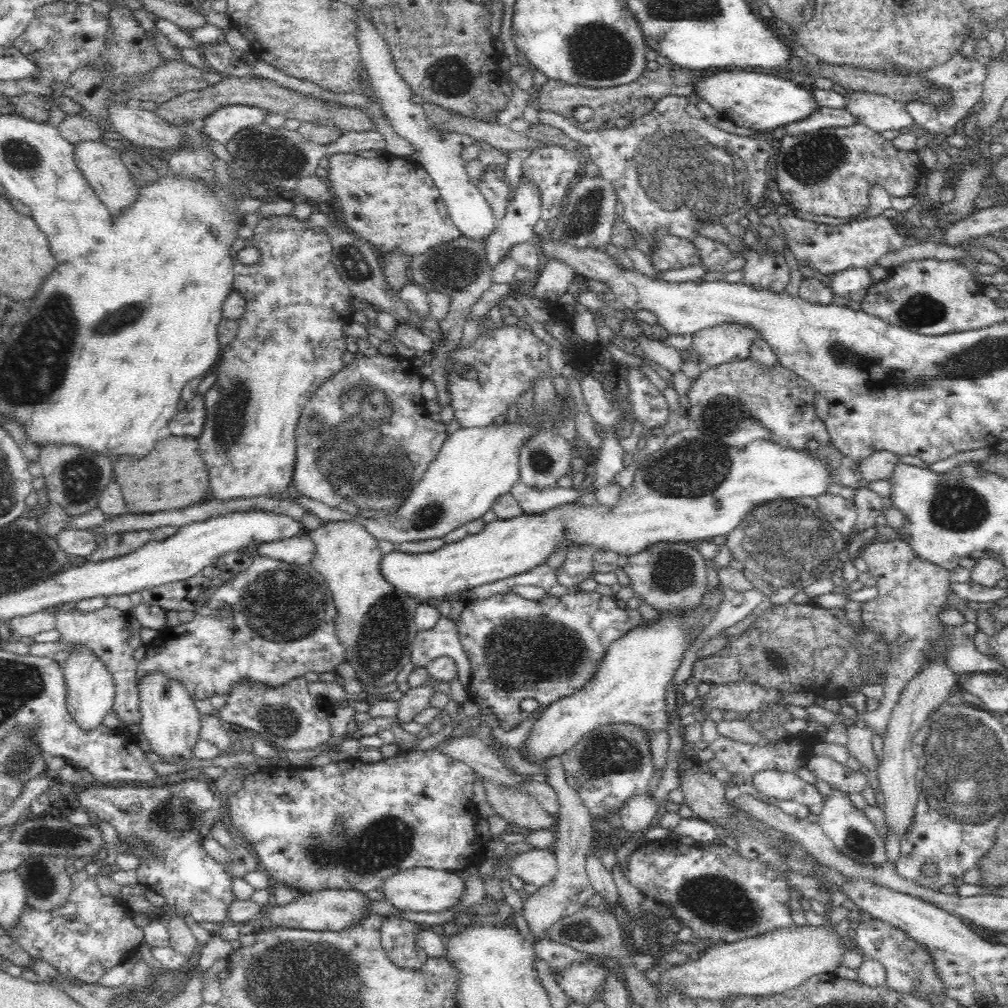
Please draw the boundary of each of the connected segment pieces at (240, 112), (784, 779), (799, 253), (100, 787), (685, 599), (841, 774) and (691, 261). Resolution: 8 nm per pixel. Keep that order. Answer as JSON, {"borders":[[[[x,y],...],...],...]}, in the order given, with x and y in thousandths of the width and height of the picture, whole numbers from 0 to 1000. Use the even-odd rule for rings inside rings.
{"borders":[[[[231,103],[215,107],[207,113],[197,124],[201,133],[205,133],[210,139],[224,143],[240,126],[259,122],[267,109]]],[[[756,764],[748,768],[747,784],[752,784],[764,792],[773,792],[781,797],[793,796],[797,798],[801,807],[813,808],[817,800],[817,791],[813,789],[808,779],[800,777],[790,768],[783,765]]],[[[787,213],[774,214],[773,219],[780,234],[779,241],[794,261],[794,266],[802,264],[820,274],[843,266],[864,265],[879,252],[889,251],[898,245],[897,234],[891,232],[889,224],[877,213],[847,218],[833,224],[802,220]]],[[[198,770],[157,781],[113,780],[93,776],[80,783],[76,782],[76,790],[82,802],[85,802],[93,813],[109,816],[115,822],[119,832],[137,830],[146,839],[156,843],[156,848],[139,852],[139,858],[134,863],[137,876],[160,887],[167,898],[185,905],[196,916],[226,915],[226,899],[234,892],[229,878],[230,871],[222,864],[222,859],[210,852],[200,840],[200,833],[208,830],[210,819],[213,819],[214,815],[225,813],[223,800],[212,784],[209,774]]],[[[650,538],[623,553],[619,565],[625,572],[630,591],[646,599],[654,608],[684,608],[695,598],[701,586],[700,560],[693,545],[681,538]]],[[[821,749],[804,750],[799,756],[799,762],[805,765],[813,774],[821,776],[827,784],[839,788],[855,786],[857,782],[862,781],[857,766],[844,764]]],[[[655,226],[651,230],[653,246],[647,250],[647,267],[649,270],[677,267],[694,261],[694,252],[689,242],[668,234],[666,230]]]]}

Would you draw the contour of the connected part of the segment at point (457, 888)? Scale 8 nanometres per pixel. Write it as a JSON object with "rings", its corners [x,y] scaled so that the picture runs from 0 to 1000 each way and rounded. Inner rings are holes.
{"rings":[[[411,860],[395,864],[381,872],[378,884],[389,899],[399,904],[438,905],[447,899],[457,897],[456,888],[460,885],[460,874],[444,863],[433,863],[425,860]]]}

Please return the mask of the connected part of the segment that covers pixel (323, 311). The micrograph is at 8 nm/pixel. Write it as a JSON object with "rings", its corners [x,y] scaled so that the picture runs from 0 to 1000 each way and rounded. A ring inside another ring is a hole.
{"rings":[[[315,208],[312,209],[307,216],[296,218],[296,216],[288,213],[285,214],[266,214],[266,216],[257,217],[251,226],[252,234],[246,238],[238,235],[232,240],[229,252],[234,254],[234,250],[238,250],[244,244],[250,244],[258,250],[258,257],[250,264],[239,262],[236,258],[231,260],[232,284],[234,288],[244,299],[242,312],[235,316],[236,327],[235,333],[226,342],[222,342],[220,353],[216,356],[212,365],[215,377],[205,387],[202,394],[202,423],[200,429],[194,434],[197,438],[197,449],[203,461],[206,463],[207,470],[207,489],[206,493],[216,497],[227,497],[238,494],[275,494],[282,492],[288,480],[291,479],[291,466],[293,461],[293,425],[296,421],[296,415],[300,413],[300,407],[304,403],[304,399],[325,375],[329,375],[331,371],[337,369],[341,365],[342,360],[339,357],[340,351],[344,348],[343,336],[341,331],[341,321],[348,318],[349,310],[347,306],[347,297],[350,295],[346,285],[340,280],[337,272],[332,268],[329,261],[329,240],[325,235],[325,228],[328,219],[326,214],[319,212]]]}

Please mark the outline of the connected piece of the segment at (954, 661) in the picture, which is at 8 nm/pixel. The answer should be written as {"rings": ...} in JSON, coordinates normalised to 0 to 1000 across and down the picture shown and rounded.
{"rings":[[[893,534],[879,538],[861,538],[857,545],[853,546],[852,552],[858,556],[860,566],[868,573],[871,582],[871,591],[855,598],[854,615],[861,623],[875,630],[881,642],[881,653],[877,657],[878,688],[869,704],[851,708],[850,719],[859,719],[869,728],[876,729],[899,679],[914,663],[931,652],[938,656],[938,660],[948,668],[952,676],[966,668],[994,666],[996,662],[988,653],[976,650],[968,644],[968,617],[939,621],[931,614],[931,608],[937,605],[937,599],[939,597],[943,578],[942,566],[931,560],[911,555],[901,537]]]}

